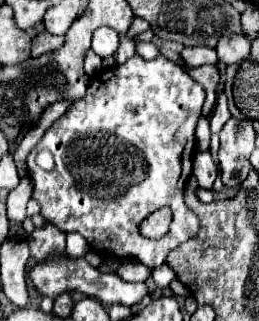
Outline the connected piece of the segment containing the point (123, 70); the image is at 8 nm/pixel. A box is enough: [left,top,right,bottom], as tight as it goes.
[26,56,206,268]

